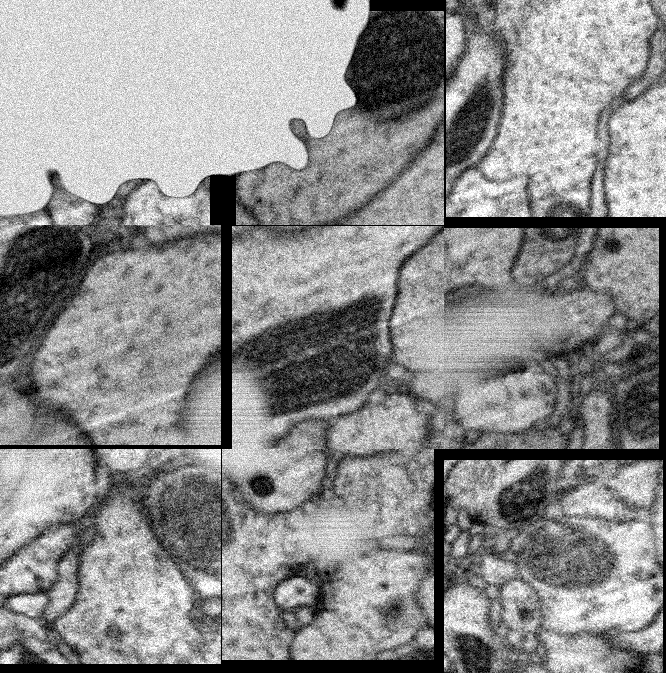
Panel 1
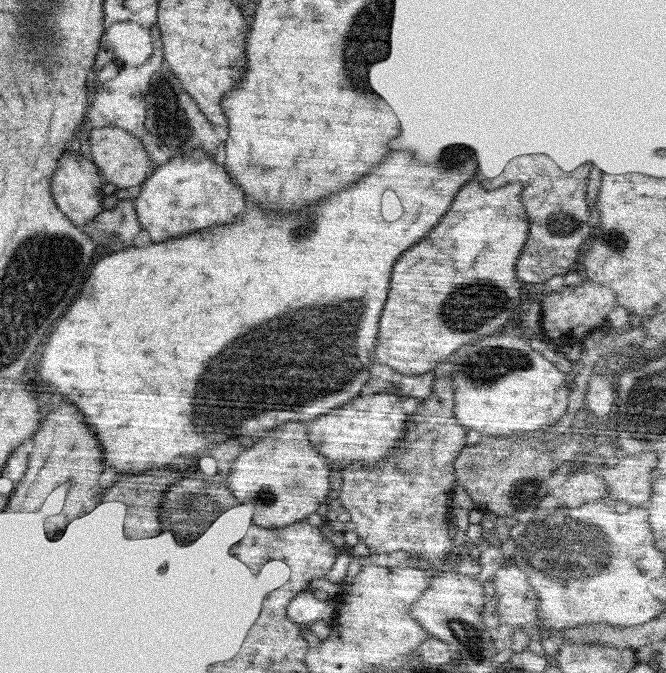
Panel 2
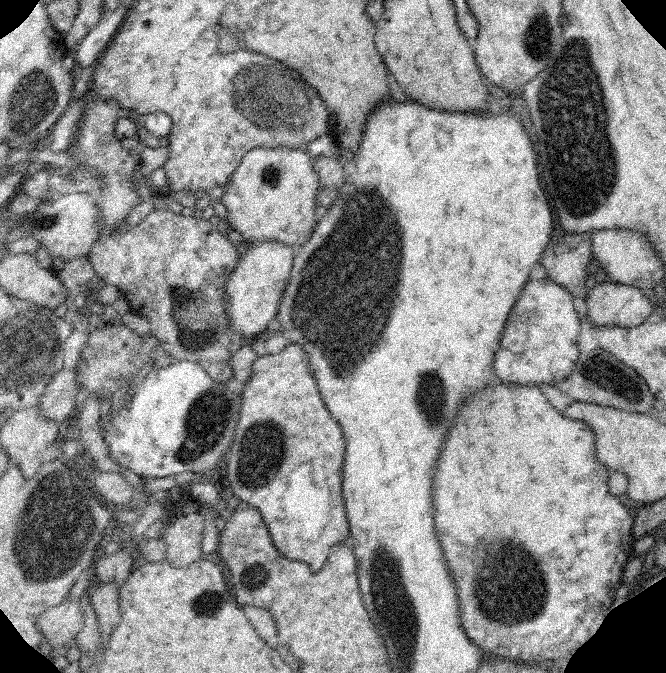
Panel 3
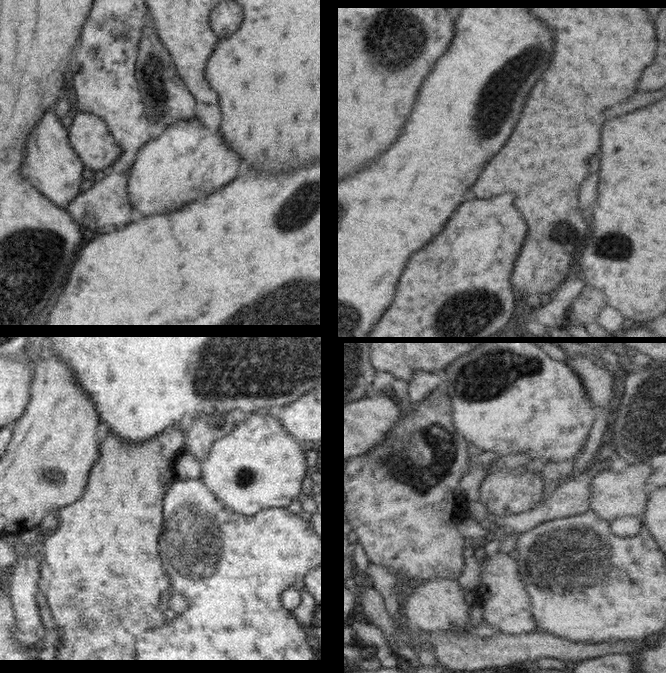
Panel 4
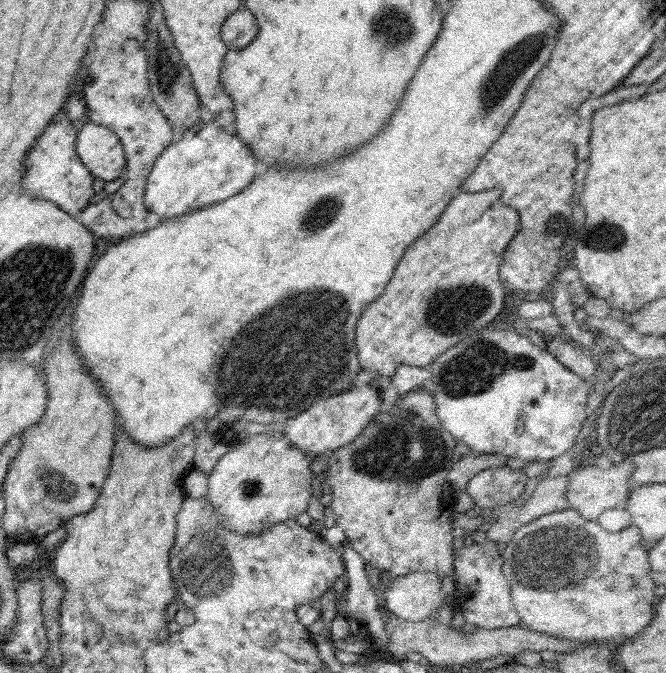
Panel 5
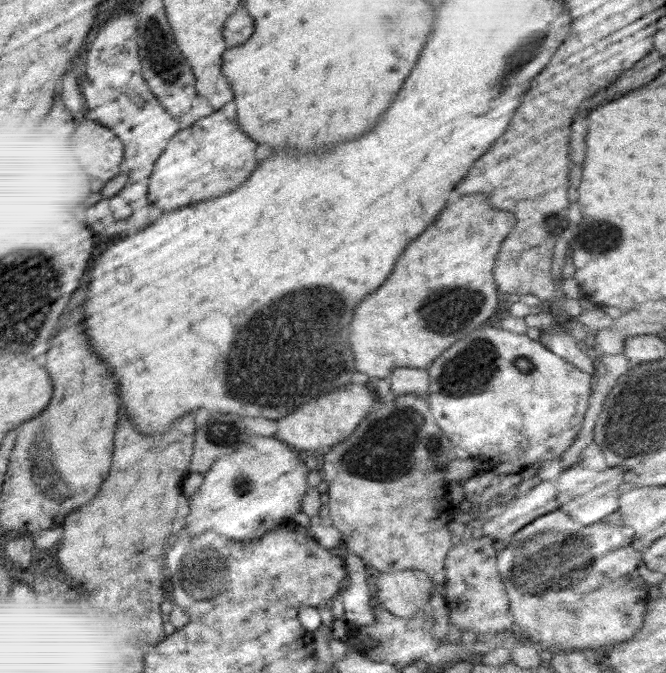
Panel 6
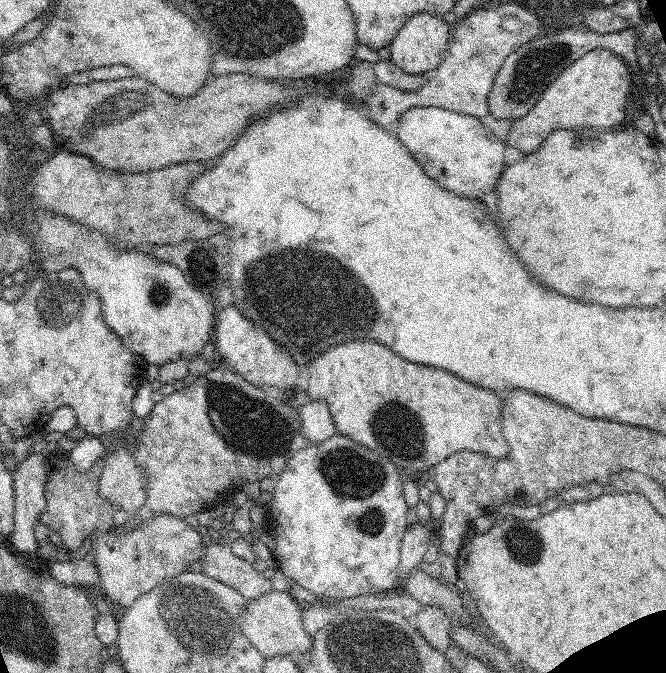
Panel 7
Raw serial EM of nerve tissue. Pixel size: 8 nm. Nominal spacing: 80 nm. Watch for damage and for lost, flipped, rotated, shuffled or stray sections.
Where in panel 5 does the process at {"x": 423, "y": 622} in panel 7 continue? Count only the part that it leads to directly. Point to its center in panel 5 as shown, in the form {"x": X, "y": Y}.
{"x": 643, "y": 346}

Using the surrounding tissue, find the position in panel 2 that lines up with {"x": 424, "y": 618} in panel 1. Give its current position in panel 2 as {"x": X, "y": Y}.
{"x": 434, "y": 631}

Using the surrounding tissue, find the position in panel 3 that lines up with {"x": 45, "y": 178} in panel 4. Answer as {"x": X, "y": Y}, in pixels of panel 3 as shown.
{"x": 630, "y": 242}

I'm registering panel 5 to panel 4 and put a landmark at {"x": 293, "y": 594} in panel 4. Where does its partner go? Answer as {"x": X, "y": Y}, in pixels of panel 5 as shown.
{"x": 305, "y": 608}

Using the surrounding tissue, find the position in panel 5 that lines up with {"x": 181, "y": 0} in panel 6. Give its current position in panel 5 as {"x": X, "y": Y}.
{"x": 181, "y": 0}

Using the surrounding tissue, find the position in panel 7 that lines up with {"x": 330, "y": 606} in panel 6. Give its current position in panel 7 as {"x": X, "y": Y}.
{"x": 81, "y": 433}

